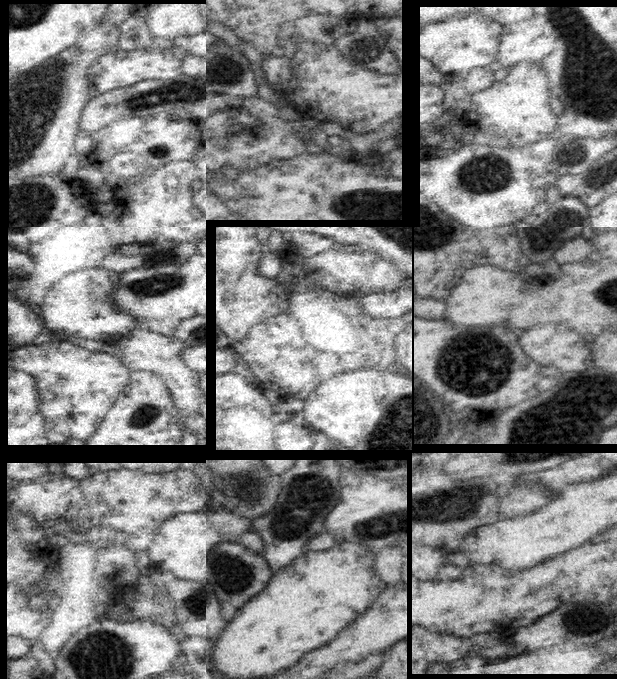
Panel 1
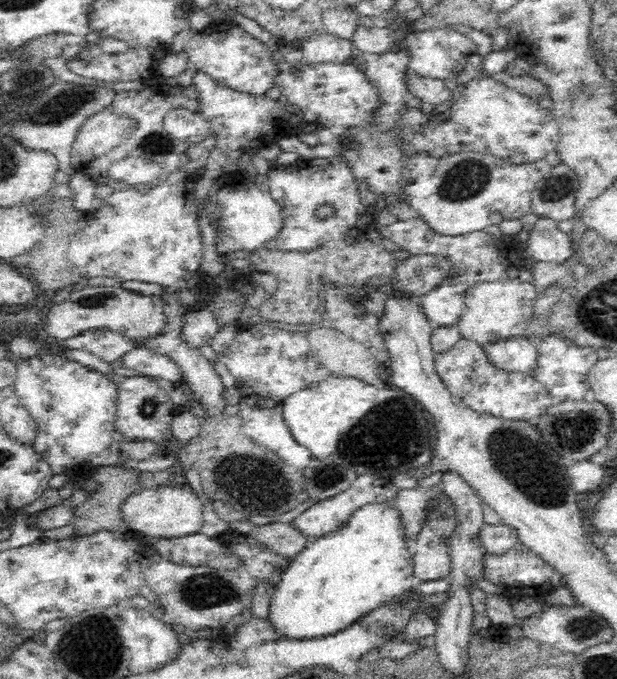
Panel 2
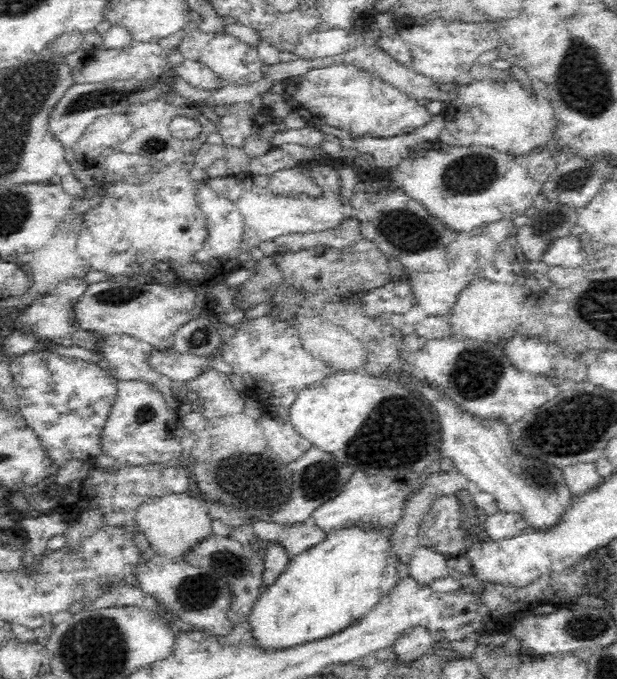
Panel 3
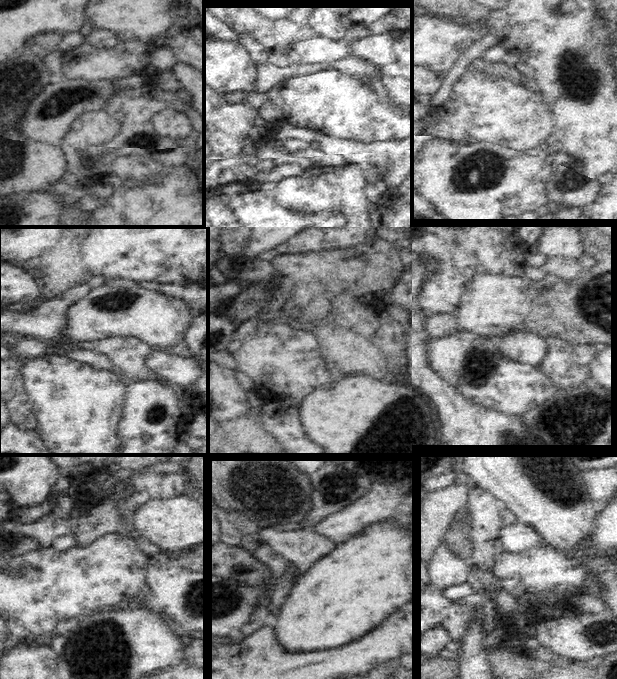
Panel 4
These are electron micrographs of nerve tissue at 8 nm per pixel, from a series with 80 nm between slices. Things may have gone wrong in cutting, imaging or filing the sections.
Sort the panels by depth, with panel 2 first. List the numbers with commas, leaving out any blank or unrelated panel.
2, 4, 3, 1

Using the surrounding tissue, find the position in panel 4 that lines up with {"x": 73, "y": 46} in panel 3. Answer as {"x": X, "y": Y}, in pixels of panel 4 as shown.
{"x": 60, "y": 44}

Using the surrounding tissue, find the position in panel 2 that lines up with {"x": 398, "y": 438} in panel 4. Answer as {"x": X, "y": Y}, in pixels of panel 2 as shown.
{"x": 385, "y": 436}

